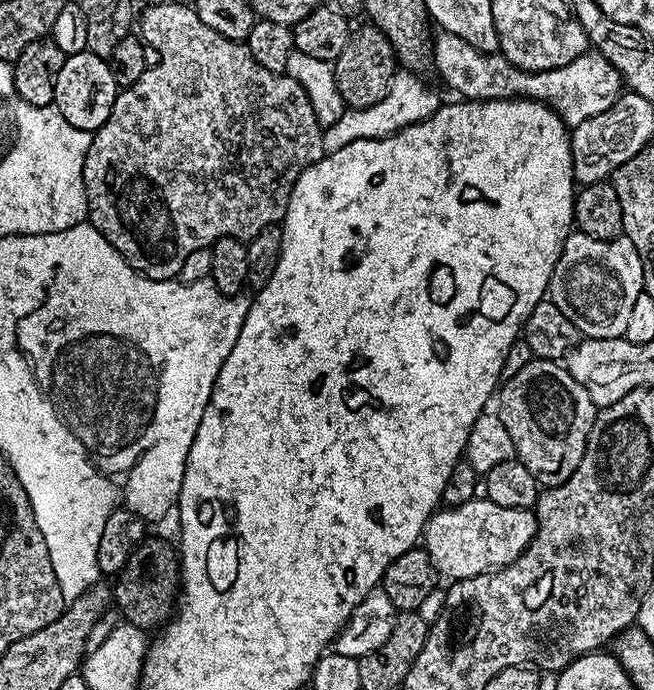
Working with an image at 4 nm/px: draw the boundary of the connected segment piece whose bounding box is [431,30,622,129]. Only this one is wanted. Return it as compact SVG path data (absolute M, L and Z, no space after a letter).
M443 30L437 33L431 54L434 68L436 64L437 74L457 92L457 97L465 100L540 100L553 108L569 129L573 129L582 126L586 118L594 118L594 114L616 107L622 95L618 70L598 51L586 51L574 58L574 62L566 62L566 66L554 70L527 72L514 66L514 62L499 52L483 52L454 34Z

